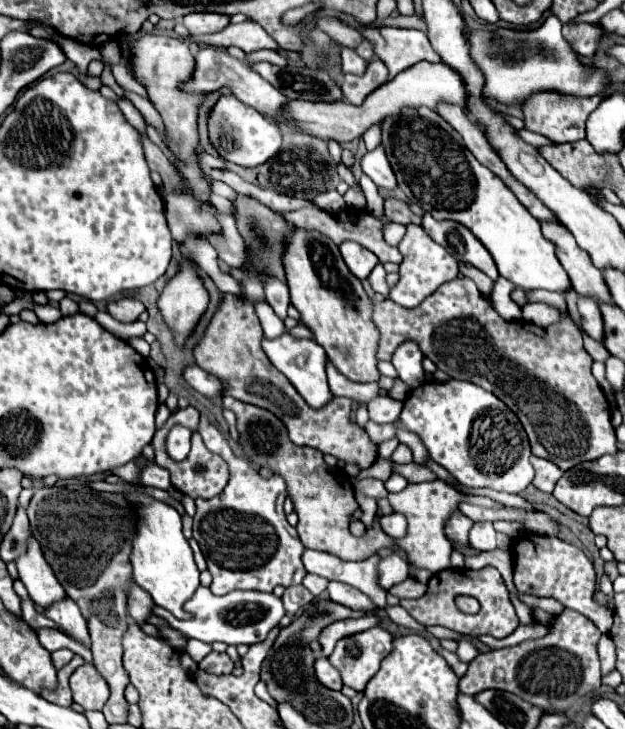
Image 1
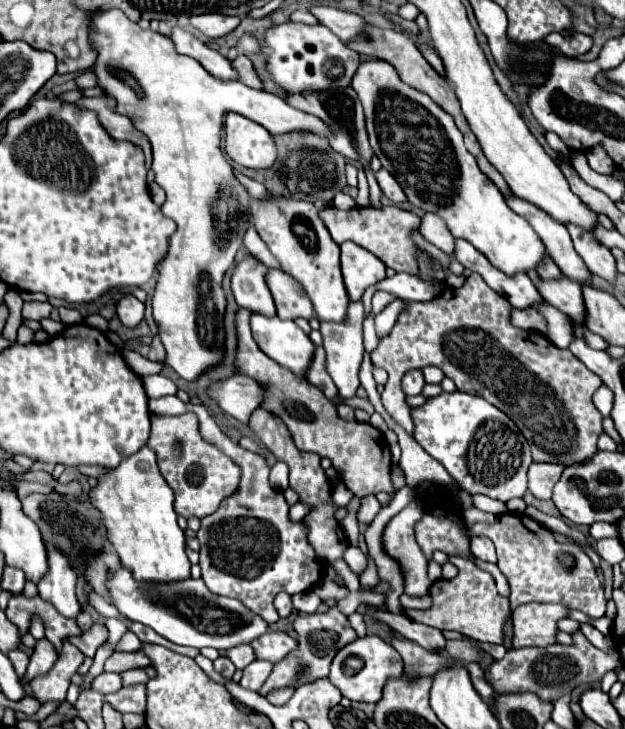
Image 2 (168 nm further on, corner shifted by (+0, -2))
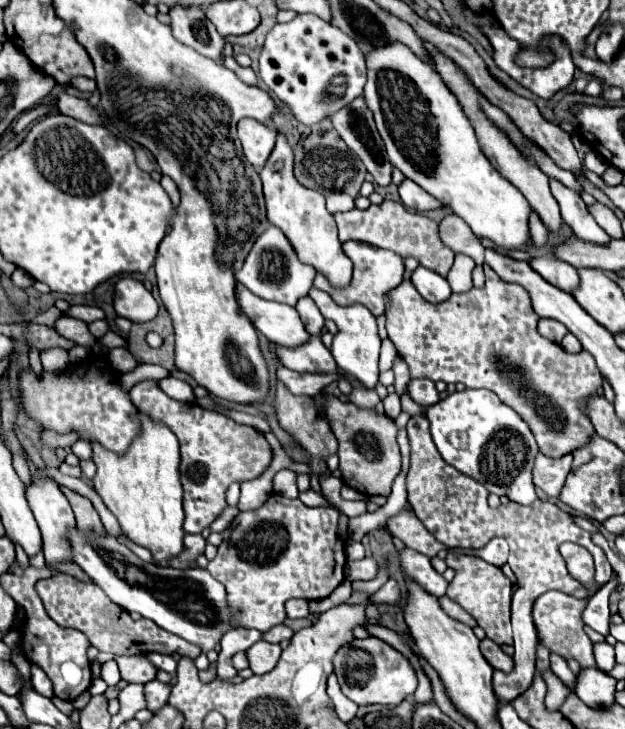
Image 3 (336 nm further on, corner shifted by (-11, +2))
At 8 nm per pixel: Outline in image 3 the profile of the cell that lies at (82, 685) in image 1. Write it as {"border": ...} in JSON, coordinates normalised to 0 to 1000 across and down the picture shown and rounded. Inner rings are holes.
{"border":[[[189,901],[192,926],[202,937],[237,937],[250,929],[250,915],[237,909],[230,901]]]}

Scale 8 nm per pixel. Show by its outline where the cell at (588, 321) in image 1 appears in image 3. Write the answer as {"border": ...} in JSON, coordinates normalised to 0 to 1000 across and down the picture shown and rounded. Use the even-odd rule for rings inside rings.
{"border":[[[854,353],[848,358],[848,366],[870,383],[877,383],[886,394],[902,396],[906,402],[915,402],[928,388],[925,369],[909,364],[906,358],[896,358],[893,353]]]}

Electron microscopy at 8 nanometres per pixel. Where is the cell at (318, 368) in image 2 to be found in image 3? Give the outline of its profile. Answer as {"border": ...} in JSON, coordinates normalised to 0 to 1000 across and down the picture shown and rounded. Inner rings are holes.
{"border":[[[496,462],[493,471],[480,473],[477,479],[458,479],[458,476],[442,476],[448,495],[454,503],[467,509],[483,509],[483,512],[541,512],[538,495],[531,484],[522,479],[522,473],[512,468],[512,462]]]}

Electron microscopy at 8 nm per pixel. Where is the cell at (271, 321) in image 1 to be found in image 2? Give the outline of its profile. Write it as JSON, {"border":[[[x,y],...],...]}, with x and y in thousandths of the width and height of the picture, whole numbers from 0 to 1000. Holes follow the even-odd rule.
{"border":[[[395,350],[376,364],[370,396],[382,421],[424,429],[427,435],[440,432],[440,413],[427,394],[427,366],[405,350]]]}

